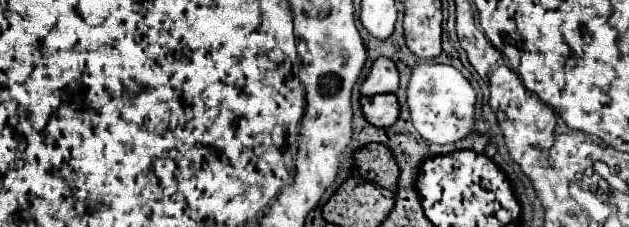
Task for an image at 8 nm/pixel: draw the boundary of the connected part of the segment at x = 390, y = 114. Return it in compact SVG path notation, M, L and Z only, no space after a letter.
M393 93L361 97L361 111L365 119L375 127L389 127L397 121L399 103Z

